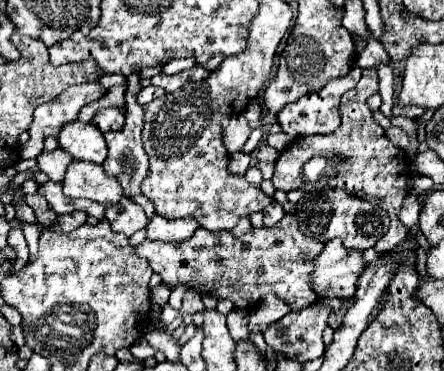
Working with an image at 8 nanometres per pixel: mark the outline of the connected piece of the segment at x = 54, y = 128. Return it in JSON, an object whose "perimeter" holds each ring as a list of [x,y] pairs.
{"perimeter":[[[86,81],[84,85],[74,85],[72,89],[64,89],[56,101],[44,103],[34,111],[34,121],[28,129],[30,139],[22,145],[22,159],[34,159],[44,149],[44,137],[52,135],[58,137],[60,125],[76,121],[76,115],[82,105],[102,99],[108,93],[100,81]]]}

